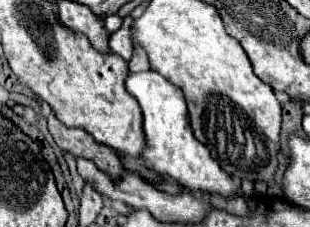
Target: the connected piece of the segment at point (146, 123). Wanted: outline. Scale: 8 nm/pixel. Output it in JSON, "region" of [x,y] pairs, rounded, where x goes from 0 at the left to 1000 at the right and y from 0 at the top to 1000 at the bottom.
{"region":[[[481,304],[461,322],[423,322],[403,357],[403,383],[448,445],[461,489],[461,586],[474,639],[455,665],[455,692],[474,709],[474,744],[487,744],[506,771],[565,789],[610,841],[655,841],[674,859],[706,850],[726,877],[765,868],[777,797],[732,771],[706,736],[706,718],[681,700],[661,639],[623,604],[603,533],[603,463],[590,410],[558,366]]]}

